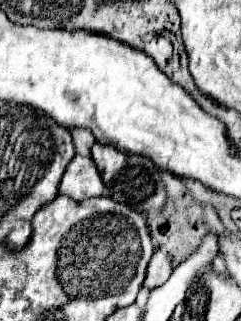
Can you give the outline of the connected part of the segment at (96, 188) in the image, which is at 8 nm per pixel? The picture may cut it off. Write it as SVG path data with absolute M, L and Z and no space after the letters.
M77 155L69 165L61 179L59 191L75 201L83 201L89 197L99 197L103 193L105 185L101 181L101 173L95 169L95 163L91 157Z

